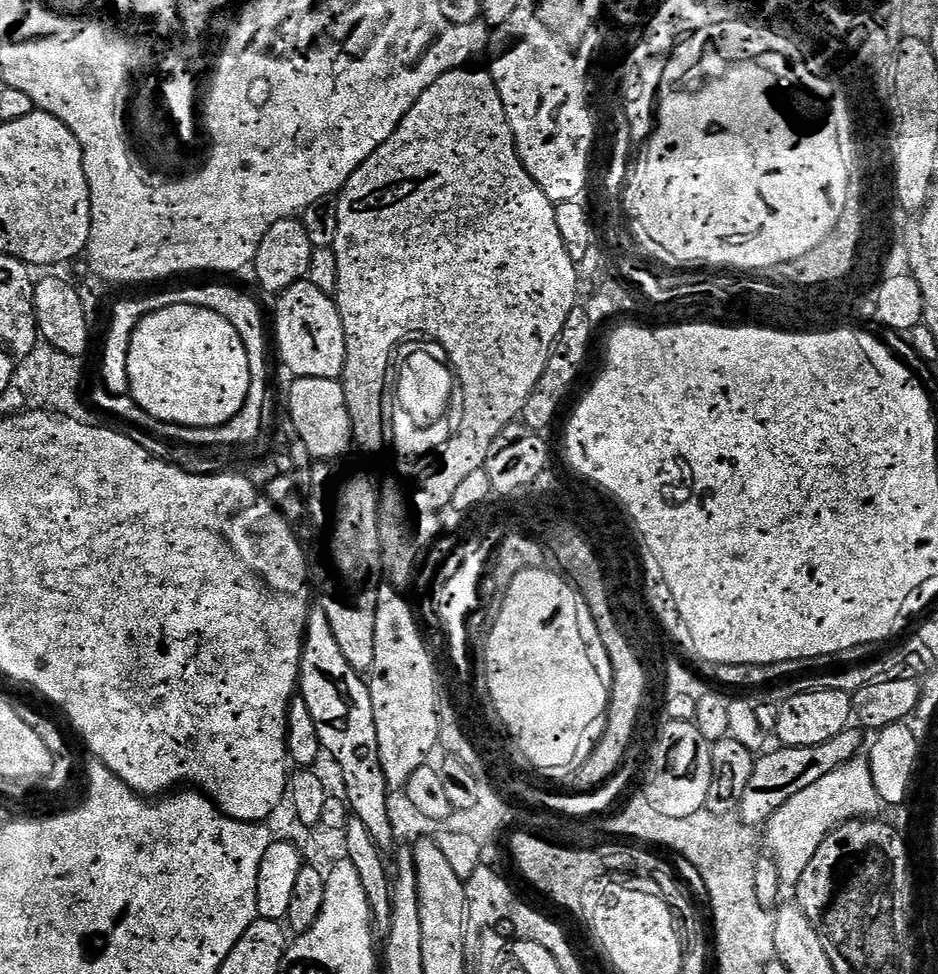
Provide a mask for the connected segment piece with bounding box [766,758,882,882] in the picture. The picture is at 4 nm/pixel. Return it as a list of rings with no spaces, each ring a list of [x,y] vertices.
[[[857,758],[846,762],[844,768],[833,770],[831,774],[826,774],[826,778],[821,778],[819,782],[814,782],[814,786],[806,786],[802,794],[794,794],[790,802],[782,805],[775,814],[769,818],[766,825],[768,831],[768,848],[771,859],[774,861],[781,881],[795,882],[802,878],[802,870],[810,863],[810,858],[814,858],[814,850],[822,846],[822,842],[840,824],[845,824],[847,820],[858,820],[861,818],[876,818],[881,815],[882,801],[878,790],[874,788],[874,778],[870,772],[867,759]]]

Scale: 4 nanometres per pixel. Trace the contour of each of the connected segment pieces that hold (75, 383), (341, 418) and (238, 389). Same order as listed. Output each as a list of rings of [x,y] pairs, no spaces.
[[[40,342],[30,354],[19,359],[13,373],[13,385],[21,390],[31,411],[56,412],[75,421],[86,422],[89,416],[80,394],[84,362],[81,356],[66,354],[50,344]]]
[[[301,376],[291,381],[288,388],[286,407],[294,420],[299,437],[306,442],[313,461],[336,462],[339,456],[353,451],[352,423],[350,410],[346,410],[346,394],[340,380],[330,378],[306,378]]]
[[[171,304],[141,318],[134,338],[130,338],[130,362],[126,362],[126,370],[130,373],[131,398],[146,414],[186,429],[218,427],[230,421],[242,410],[252,385],[250,358],[246,358],[246,346],[238,330],[222,314],[189,304]]]

